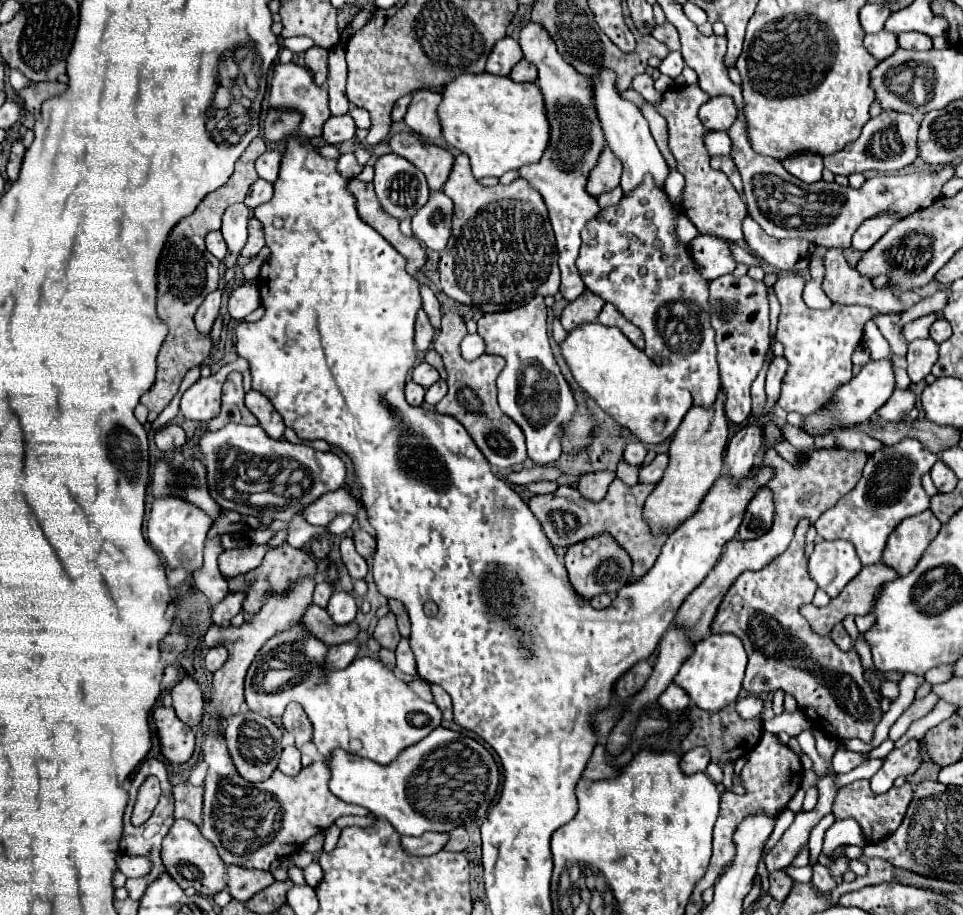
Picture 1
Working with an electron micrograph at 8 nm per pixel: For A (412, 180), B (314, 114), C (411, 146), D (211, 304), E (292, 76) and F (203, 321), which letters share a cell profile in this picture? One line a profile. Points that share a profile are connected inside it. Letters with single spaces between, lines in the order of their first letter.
A
B E
C
D F

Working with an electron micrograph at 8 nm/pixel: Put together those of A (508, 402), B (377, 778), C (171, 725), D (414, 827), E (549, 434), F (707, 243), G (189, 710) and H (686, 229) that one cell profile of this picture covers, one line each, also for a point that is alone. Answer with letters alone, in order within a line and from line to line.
A E
B D
C
F
G
H

